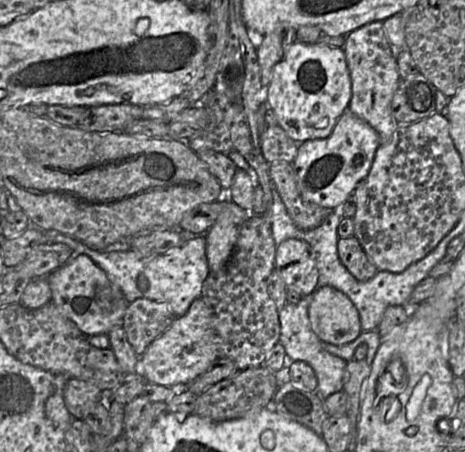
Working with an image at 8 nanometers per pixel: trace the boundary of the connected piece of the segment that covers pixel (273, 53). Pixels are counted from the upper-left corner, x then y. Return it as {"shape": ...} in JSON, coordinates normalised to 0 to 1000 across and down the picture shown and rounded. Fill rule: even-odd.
{"shape":[[[600,60],[587,73],[570,77],[563,97],[551,106],[563,190],[576,192],[581,186],[589,146],[637,91],[637,69],[626,60]]]}

